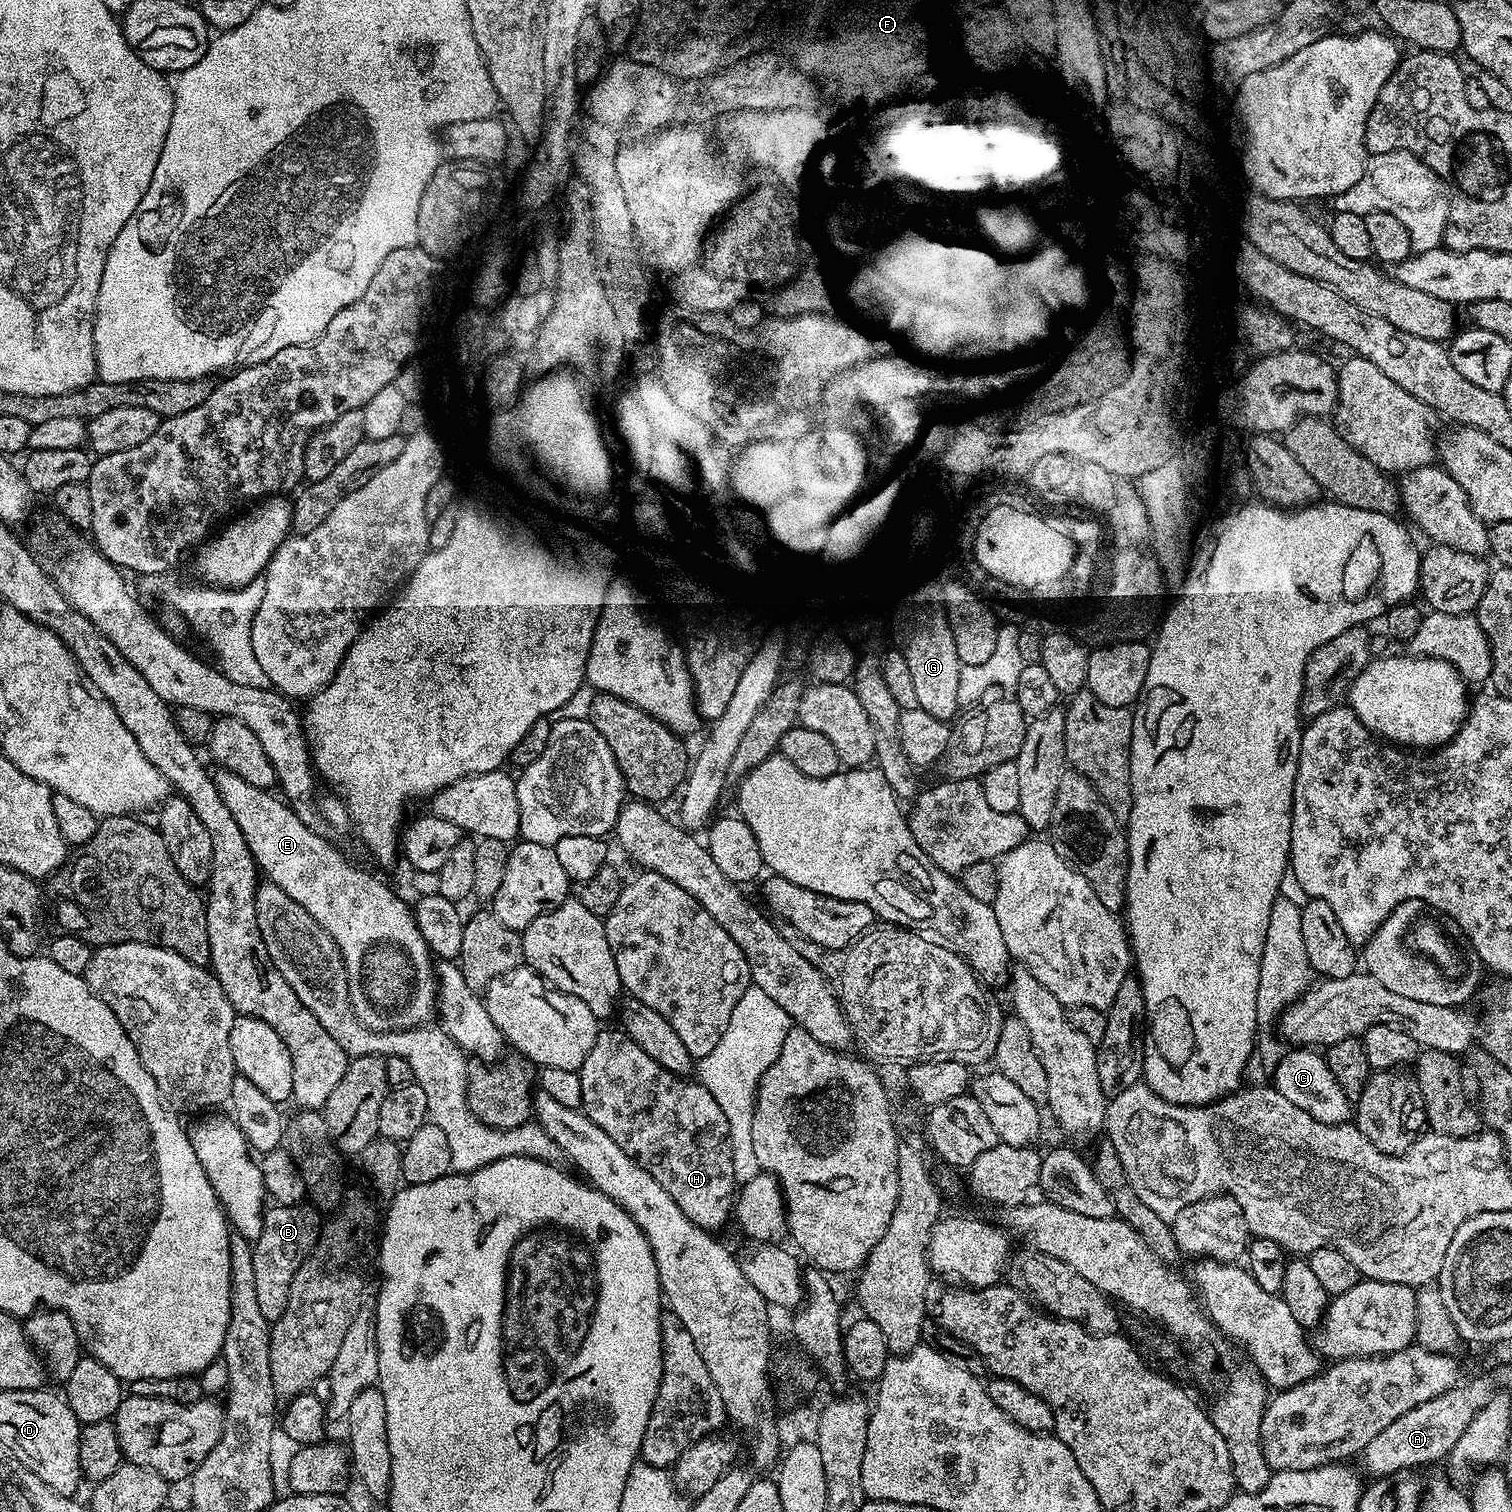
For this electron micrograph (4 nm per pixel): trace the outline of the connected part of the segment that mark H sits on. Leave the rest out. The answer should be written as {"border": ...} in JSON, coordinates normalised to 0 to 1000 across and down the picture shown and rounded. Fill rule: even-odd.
{"border":[[[395,685],[393,692],[390,692],[390,694],[388,697],[388,700],[384,706],[384,715],[385,716],[385,735],[389,738],[393,743],[401,749],[409,757],[411,761],[415,765],[421,767],[428,775],[433,778],[440,787],[440,790],[443,790],[443,792],[446,792],[446,795],[448,795],[448,798],[451,800],[451,803],[454,803],[454,806],[456,806],[456,808],[459,808],[463,812],[469,813],[474,813],[485,802],[485,789],[487,788],[487,777],[485,776],[485,766],[484,765],[484,756],[481,752],[481,743],[480,738],[478,737],[478,734],[475,734],[475,730],[472,729],[472,726],[466,721],[465,717],[458,716],[458,717],[452,718],[449,716],[444,710],[441,709],[438,705],[435,705],[435,702],[433,702],[433,700],[430,700],[430,697],[427,697],[427,694],[423,693],[419,688],[416,687],[410,685],[399,685]]]}

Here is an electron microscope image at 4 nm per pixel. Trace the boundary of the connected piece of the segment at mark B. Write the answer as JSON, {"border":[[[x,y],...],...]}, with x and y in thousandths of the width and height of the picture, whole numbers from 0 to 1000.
{"border":[[[201,795],[180,798],[175,801],[173,816],[167,823],[168,853],[171,853],[171,864],[175,874],[182,874],[189,869],[192,848],[209,823],[212,812],[212,802]]]}

